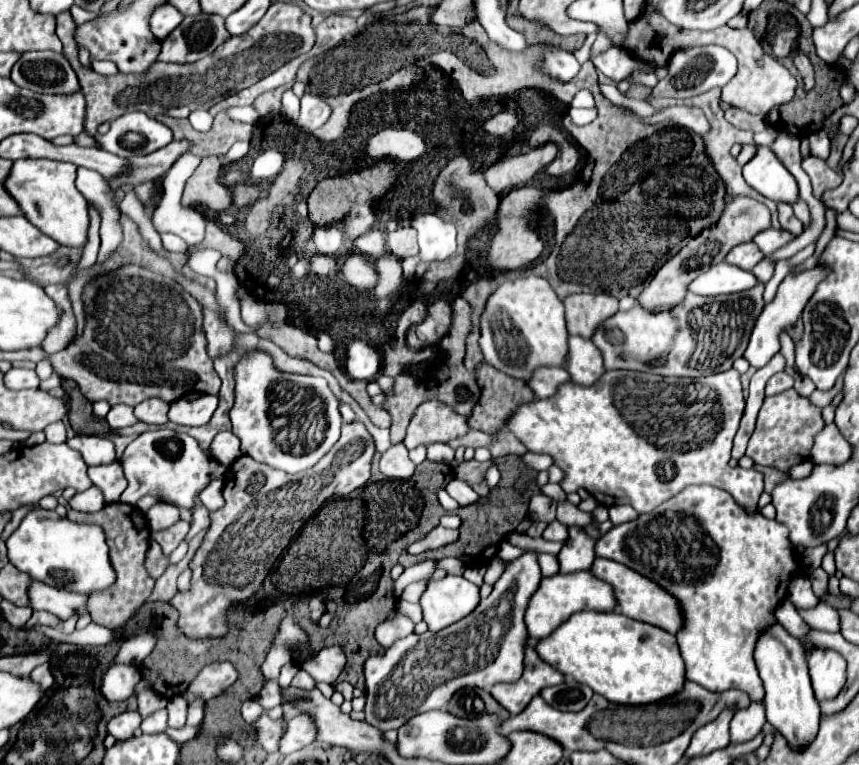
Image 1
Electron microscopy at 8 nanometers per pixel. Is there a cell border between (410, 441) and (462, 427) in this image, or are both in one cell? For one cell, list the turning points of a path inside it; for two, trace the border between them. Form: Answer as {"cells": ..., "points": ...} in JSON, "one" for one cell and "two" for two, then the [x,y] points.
{"cells":"one","points":[[436,429]]}

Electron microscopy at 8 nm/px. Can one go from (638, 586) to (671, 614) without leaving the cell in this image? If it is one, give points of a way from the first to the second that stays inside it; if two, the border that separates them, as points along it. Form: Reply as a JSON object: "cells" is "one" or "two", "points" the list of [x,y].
{"cells":"one","points":[[659,594]]}

